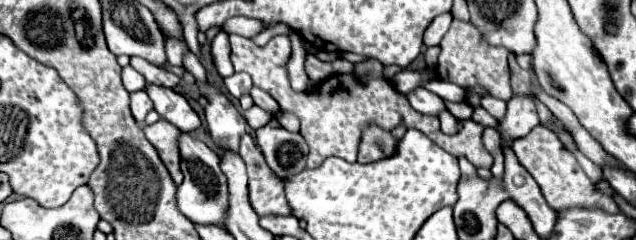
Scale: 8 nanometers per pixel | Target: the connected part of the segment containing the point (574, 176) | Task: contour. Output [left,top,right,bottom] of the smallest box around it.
[511,125,619,213]

